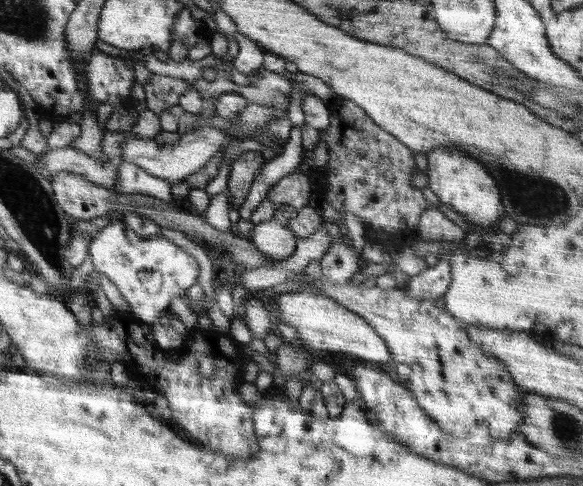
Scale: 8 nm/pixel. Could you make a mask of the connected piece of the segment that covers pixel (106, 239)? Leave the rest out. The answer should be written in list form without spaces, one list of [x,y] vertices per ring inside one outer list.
[[[115,221],[102,228],[90,241],[88,254],[95,266],[96,276],[105,274],[120,290],[136,318],[152,324],[163,312],[170,311],[170,302],[174,296],[185,297],[198,278],[200,269],[194,257],[188,255],[184,248],[178,247],[164,236],[141,237],[133,232],[124,222]]]

